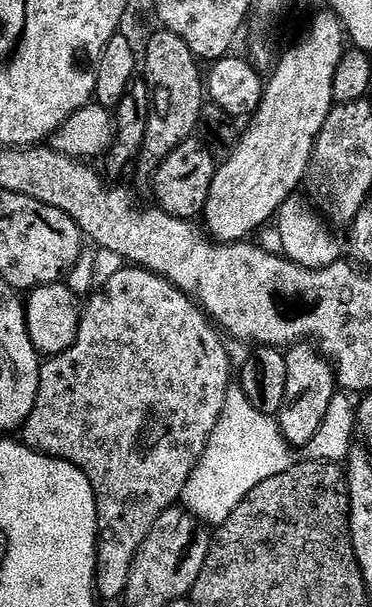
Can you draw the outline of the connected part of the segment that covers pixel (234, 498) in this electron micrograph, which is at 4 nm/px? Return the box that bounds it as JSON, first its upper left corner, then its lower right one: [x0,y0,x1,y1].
[184,392,294,526]

